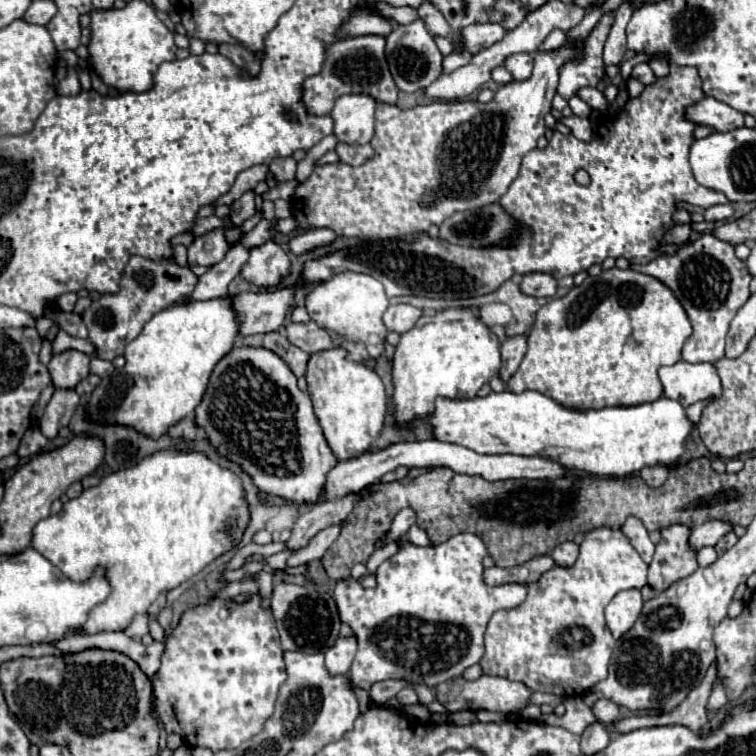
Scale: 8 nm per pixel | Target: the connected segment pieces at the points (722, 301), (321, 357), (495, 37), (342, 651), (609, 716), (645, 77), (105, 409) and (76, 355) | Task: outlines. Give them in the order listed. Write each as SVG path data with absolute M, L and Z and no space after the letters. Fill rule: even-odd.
M703 235L673 257L661 255L647 265L631 264L630 268L663 281L685 307L693 325L693 335L683 347L683 361L719 361L725 355L725 337L729 323L749 299L749 283L753 279L745 261L735 255L735 247L731 243L719 241L715 235Z
M335 347L335 349L313 353L309 357L305 379L307 379L307 395L313 401L315 415L323 427L323 435L325 435L329 447L333 449L333 453L337 455L337 459L345 461L349 457L365 453L371 447L371 443L375 441L375 437L381 433L383 421L385 421L385 411L387 411L387 393L385 393L385 385L383 385L381 377L377 375L377 371L365 363L351 361L343 347Z
M483 23L483 25L469 25L467 29L461 31L463 41L465 41L465 51L469 53L479 53L481 49L501 41L505 37L507 29L499 23Z
M351 635L351 637L337 637L335 645L331 645L331 649L327 649L327 653L325 653L325 665L327 665L329 673L331 675L347 673L355 653L357 653L357 639L355 639L355 635Z
M599 699L593 705L593 715L599 721L611 725L611 723L615 723L619 719L619 705L615 705L613 701L607 701L607 699Z
M647 63L635 65L633 71L631 71L631 77L633 77L633 79L639 79L643 85L651 85L651 83L655 81L655 75L653 75L653 71L649 69Z
M185 297L155 313L141 335L125 349L125 367L111 377L103 377L95 387L87 411L97 423L121 423L159 439L169 425L193 415L211 369L235 347L239 339L239 319L231 297L195 301Z
M65 351L61 355L53 355L47 369L51 373L51 381L55 389L75 389L75 385L89 375L91 357L79 351Z

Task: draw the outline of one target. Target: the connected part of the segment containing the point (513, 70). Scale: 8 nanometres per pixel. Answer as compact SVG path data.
M529 53L511 55L505 61L505 69L519 81L527 79L531 75L531 69L533 69L533 55L529 55Z

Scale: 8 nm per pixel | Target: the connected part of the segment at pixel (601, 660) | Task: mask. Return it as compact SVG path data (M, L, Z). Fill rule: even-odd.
M599 527L585 533L583 543L579 545L579 559L573 567L555 565L539 581L527 585L527 597L519 607L501 609L491 617L485 631L485 655L481 659L483 673L505 677L509 681L521 681L533 691L545 691L563 697L565 691L569 697L587 693L589 687L607 677L609 659L615 649L615 639L603 619L605 605L619 591L641 589L645 585L647 585L647 563L639 557L639 553L635 553L635 547L631 545L631 541L627 541L627 537L623 537L621 529ZM563 629L577 629L581 633L581 639L577 643L571 641L571 651L567 651L565 645L555 641L555 635Z

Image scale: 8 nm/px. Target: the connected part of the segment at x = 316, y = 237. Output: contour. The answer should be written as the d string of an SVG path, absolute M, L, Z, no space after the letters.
M307 229L307 231L301 231L297 233L291 241L289 241L289 249L291 253L295 255L301 255L313 247L319 247L319 245L327 245L335 239L337 235L331 231L331 229Z

